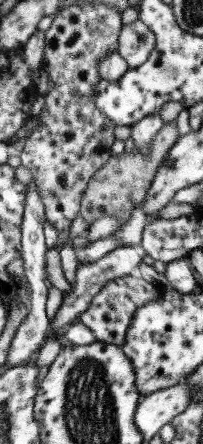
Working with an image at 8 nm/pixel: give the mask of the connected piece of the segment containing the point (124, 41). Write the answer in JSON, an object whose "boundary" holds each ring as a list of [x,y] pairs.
{"boundary":[[[138,18],[131,24],[122,24],[116,52],[127,61],[128,68],[137,68],[149,58],[155,42],[155,33]]]}

